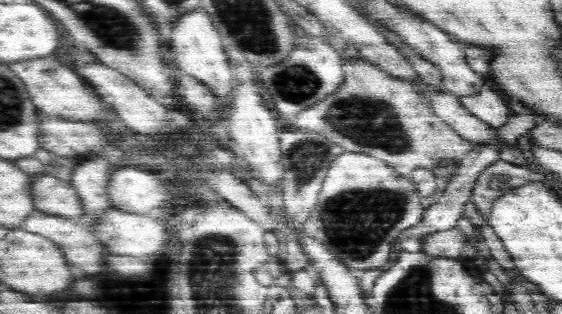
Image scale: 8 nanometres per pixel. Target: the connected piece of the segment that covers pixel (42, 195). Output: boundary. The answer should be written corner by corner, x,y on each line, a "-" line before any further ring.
36,176
32,182
31,192
37,211
68,219
78,219
85,215
79,192
66,177

